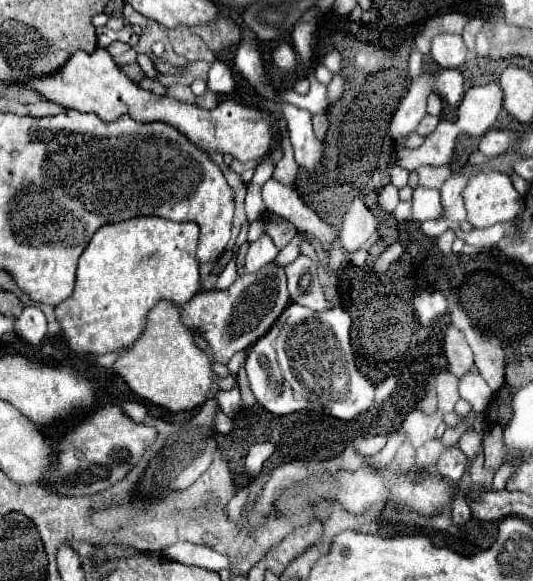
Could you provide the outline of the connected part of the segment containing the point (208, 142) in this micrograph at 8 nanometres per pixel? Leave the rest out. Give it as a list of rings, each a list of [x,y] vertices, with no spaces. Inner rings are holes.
[[[97,48],[95,52],[75,52],[69,62],[55,76],[33,78],[25,82],[23,88],[37,90],[47,100],[77,110],[77,112],[93,112],[103,122],[113,122],[121,116],[131,116],[135,122],[163,122],[179,130],[193,146],[203,152],[221,152],[231,154],[239,162],[261,158],[271,148],[271,124],[259,110],[237,104],[233,100],[221,102],[213,110],[203,110],[195,104],[179,102],[169,96],[157,96],[149,90],[143,90],[135,84],[113,60],[107,48]]]

